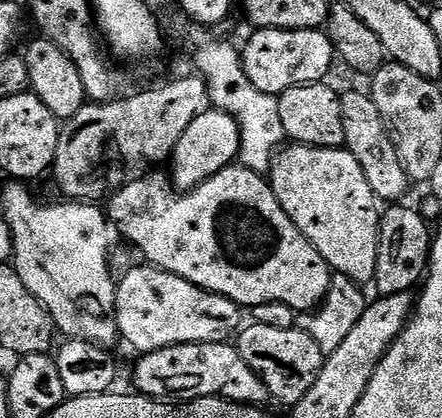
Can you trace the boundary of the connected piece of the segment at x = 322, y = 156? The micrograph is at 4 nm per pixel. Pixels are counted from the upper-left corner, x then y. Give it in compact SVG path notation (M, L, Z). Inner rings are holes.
M287 145L272 162L268 181L276 200L280 200L280 208L288 212L292 224L324 256L334 274L343 274L359 284L373 283L380 202L368 180L364 180L364 168L356 164L356 156L350 150Z

